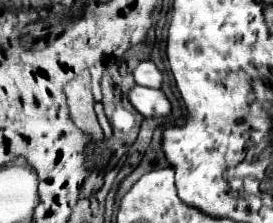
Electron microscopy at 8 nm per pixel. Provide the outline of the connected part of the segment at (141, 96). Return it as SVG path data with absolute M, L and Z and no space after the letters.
M135 86L129 92L129 100L135 106L135 110L141 112L145 118L151 118L151 116L169 116L171 114L171 102L163 94L163 90Z

